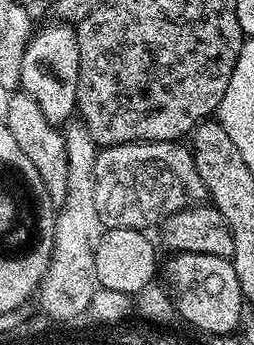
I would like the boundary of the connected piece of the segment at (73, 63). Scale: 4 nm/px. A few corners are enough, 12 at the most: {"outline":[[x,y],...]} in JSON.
{"outline":[[66,23],[34,33],[22,91],[54,126],[77,107],[79,46]]}

